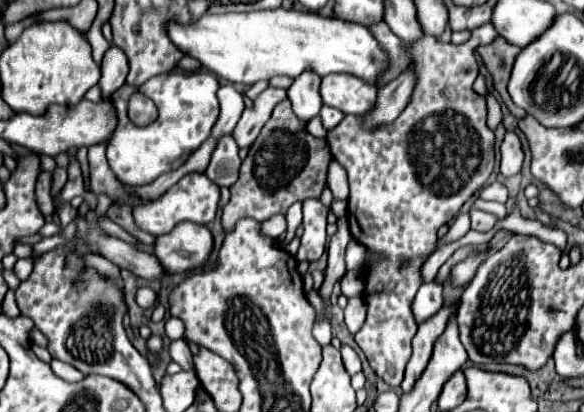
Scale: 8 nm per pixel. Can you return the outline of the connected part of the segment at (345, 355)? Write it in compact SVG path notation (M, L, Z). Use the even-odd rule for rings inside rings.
M342 346L340 352L342 352L342 360L344 360L344 366L346 366L346 372L348 372L350 376L354 376L356 372L362 370L360 358L358 358L358 354L356 354L350 346Z

